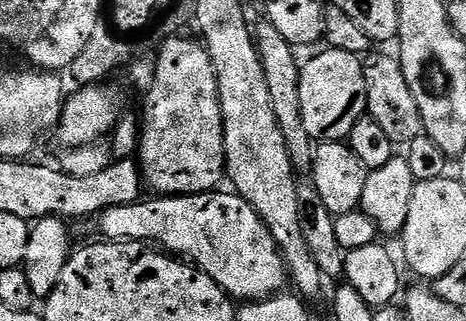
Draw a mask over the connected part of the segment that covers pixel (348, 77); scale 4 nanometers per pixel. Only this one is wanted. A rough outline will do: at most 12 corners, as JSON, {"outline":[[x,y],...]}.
{"outline":[[329,47],[304,60],[303,126],[348,140],[367,114],[362,56]]}

